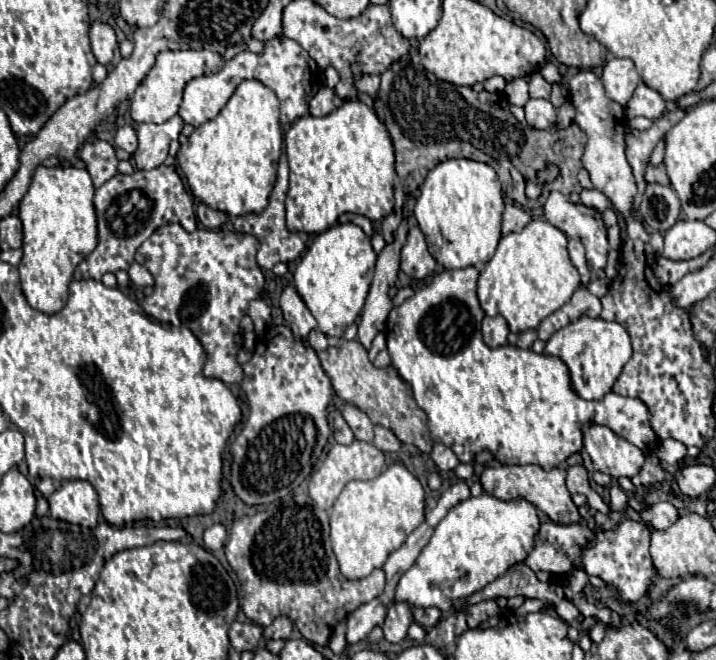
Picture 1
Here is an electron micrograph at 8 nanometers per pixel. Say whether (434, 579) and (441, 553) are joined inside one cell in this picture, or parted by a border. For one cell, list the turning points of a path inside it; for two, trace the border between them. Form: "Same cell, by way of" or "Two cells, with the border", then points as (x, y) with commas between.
Same cell, by way of (434, 564)

